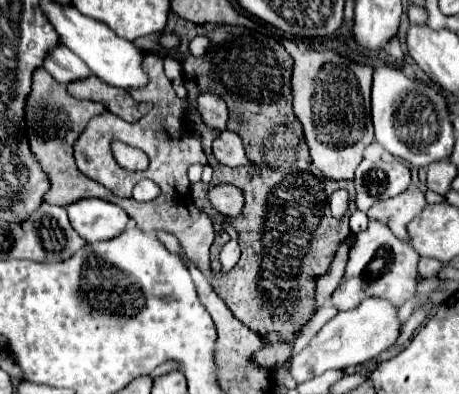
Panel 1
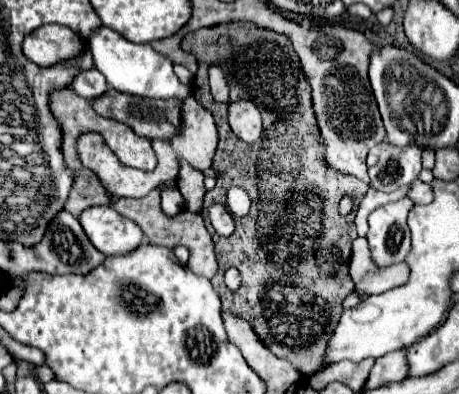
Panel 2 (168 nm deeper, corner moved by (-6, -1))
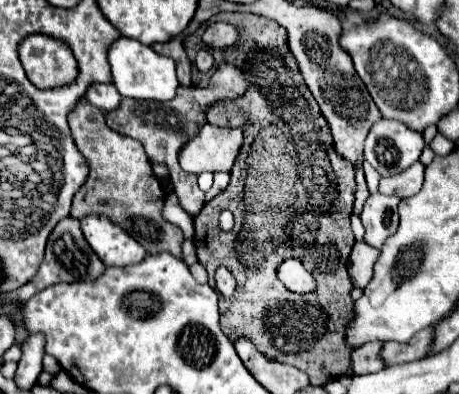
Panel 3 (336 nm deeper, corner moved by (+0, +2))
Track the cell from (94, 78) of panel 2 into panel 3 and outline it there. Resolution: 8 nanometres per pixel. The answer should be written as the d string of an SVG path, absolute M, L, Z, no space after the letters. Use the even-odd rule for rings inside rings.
M93 85L87 91L87 101L101 111L115 111L121 105L121 95L113 85Z

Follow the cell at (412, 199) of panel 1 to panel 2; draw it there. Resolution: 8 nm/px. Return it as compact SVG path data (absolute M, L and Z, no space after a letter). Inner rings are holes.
M415 180L411 190L409 190L409 198L413 200L413 204L429 204L433 200L433 190L429 184L423 184L421 180Z

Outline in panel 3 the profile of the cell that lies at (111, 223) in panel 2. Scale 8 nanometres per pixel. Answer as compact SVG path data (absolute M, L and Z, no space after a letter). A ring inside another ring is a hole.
M105 217L81 219L81 229L91 249L99 255L99 259L107 267L137 265L147 255L145 249L135 239L125 235L121 227L109 223L109 219Z

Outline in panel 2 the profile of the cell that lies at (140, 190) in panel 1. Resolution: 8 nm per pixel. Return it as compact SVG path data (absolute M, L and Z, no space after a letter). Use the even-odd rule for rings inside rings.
M177 186L159 188L159 192L161 192L161 208L167 216L175 216L177 212L183 210L183 196Z

